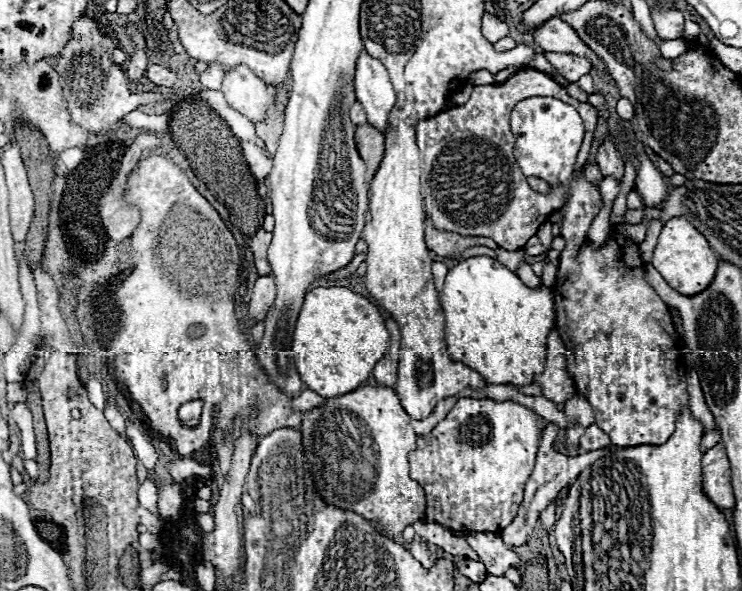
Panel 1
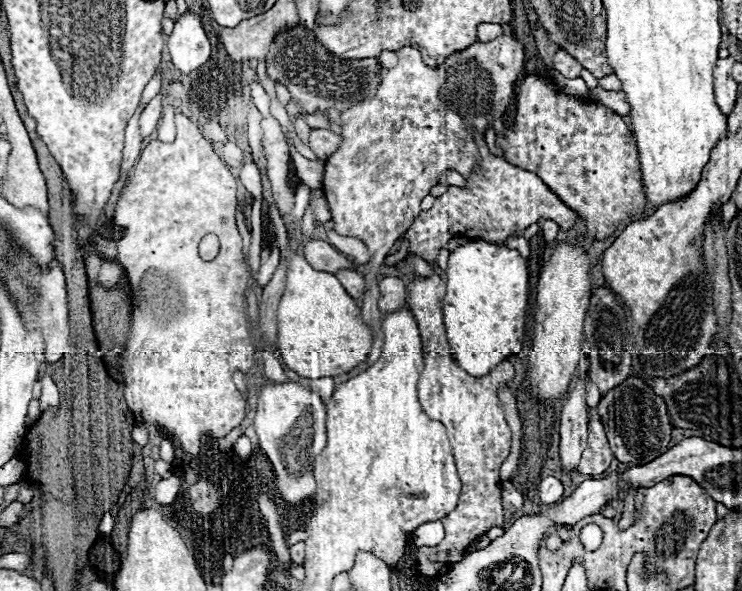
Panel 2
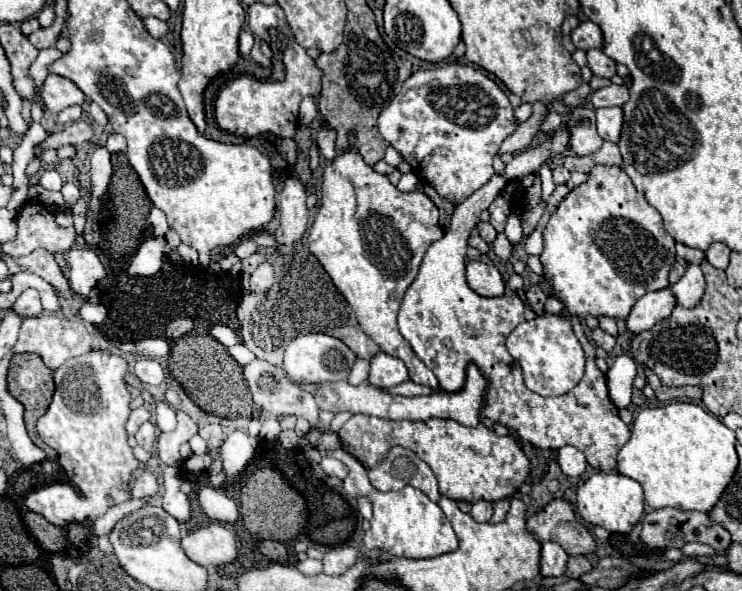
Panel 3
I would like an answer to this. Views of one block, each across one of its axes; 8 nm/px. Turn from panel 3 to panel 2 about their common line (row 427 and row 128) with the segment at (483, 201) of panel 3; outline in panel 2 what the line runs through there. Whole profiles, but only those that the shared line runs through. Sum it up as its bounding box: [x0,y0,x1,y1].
[496,74,646,240]

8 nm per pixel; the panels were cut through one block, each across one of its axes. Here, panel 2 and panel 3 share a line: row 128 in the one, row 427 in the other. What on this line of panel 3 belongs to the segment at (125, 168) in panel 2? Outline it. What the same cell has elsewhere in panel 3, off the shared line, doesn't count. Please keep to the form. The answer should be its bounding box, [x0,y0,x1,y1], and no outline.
[126,406,150,436]

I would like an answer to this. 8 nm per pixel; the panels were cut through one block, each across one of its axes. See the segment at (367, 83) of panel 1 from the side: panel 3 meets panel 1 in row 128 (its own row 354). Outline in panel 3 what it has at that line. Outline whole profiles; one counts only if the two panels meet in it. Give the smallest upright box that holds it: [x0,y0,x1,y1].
[368,352,410,388]

